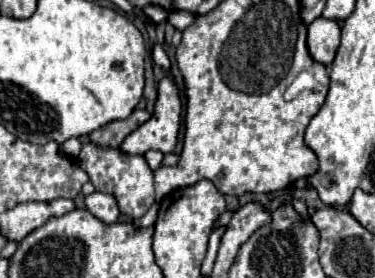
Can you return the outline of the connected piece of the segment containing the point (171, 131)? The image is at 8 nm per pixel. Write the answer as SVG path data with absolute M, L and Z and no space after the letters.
M162 78L158 86L156 110L148 122L124 138L120 150L126 154L144 154L148 150L172 152L180 128L180 96L172 78Z

